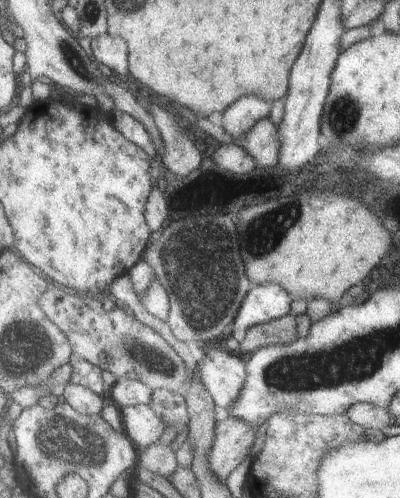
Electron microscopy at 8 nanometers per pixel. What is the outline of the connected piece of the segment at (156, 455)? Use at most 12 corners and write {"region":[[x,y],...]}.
{"region":[[159,440],[143,448],[137,474],[153,470],[171,478],[179,470],[175,450]]}

